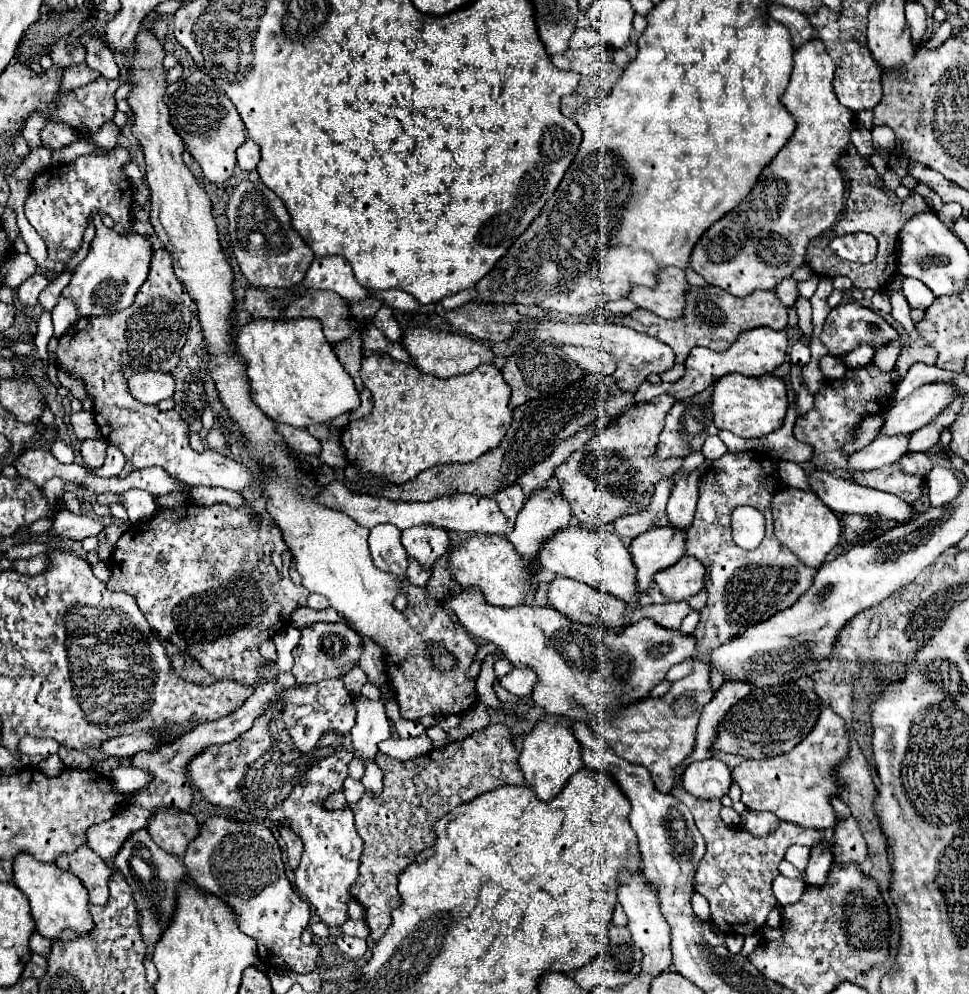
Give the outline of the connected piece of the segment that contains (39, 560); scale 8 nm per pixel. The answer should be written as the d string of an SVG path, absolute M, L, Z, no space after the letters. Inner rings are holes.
M38 554L30 560L16 560L14 570L22 572L22 574L36 576L36 574L42 574L42 570L46 570L48 566L50 566L50 556L48 554Z

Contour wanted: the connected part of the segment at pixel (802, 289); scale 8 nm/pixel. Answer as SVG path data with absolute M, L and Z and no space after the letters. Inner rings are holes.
M814 274L810 280L800 282L800 284L798 284L798 294L800 294L802 298L812 298L812 294L816 292L818 282L820 282L820 276L816 276L816 274Z

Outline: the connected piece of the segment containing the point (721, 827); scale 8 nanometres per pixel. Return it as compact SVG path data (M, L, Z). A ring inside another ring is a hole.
M682 785L672 789L672 796L679 798L692 812L698 830L706 840L706 854L698 862L694 876L694 890L700 892L712 910L712 922L726 934L754 934L766 922L768 912L776 906L772 894L772 880L778 876L778 864L792 844L814 844L824 838L820 830L802 828L794 822L780 820L780 826L768 838L756 838L742 826L728 826L720 818L720 800L700 800L689 794Z

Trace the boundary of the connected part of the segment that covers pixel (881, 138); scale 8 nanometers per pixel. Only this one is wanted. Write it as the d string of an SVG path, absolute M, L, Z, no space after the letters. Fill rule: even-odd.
M874 126L872 128L872 140L874 140L876 148L882 148L882 150L894 150L896 148L894 132L888 126Z

